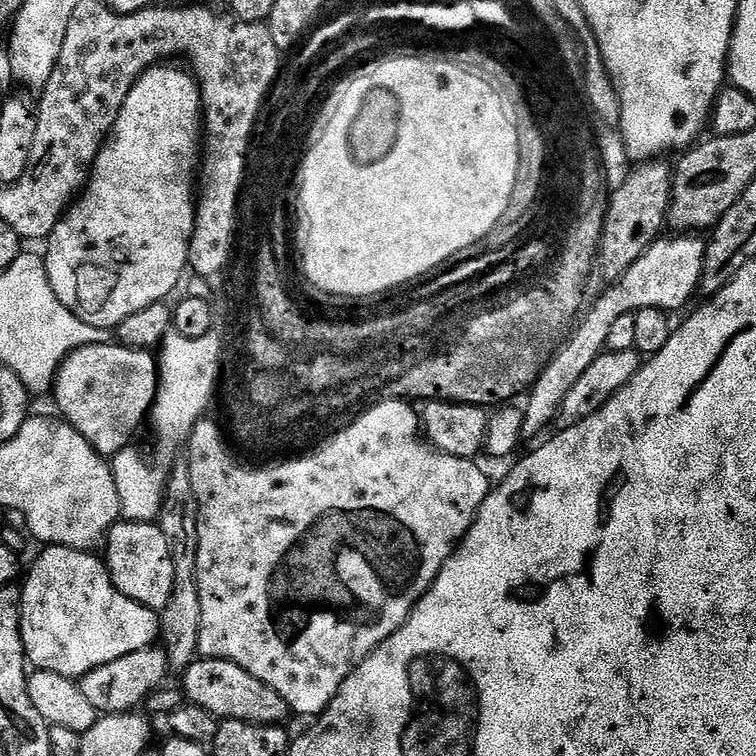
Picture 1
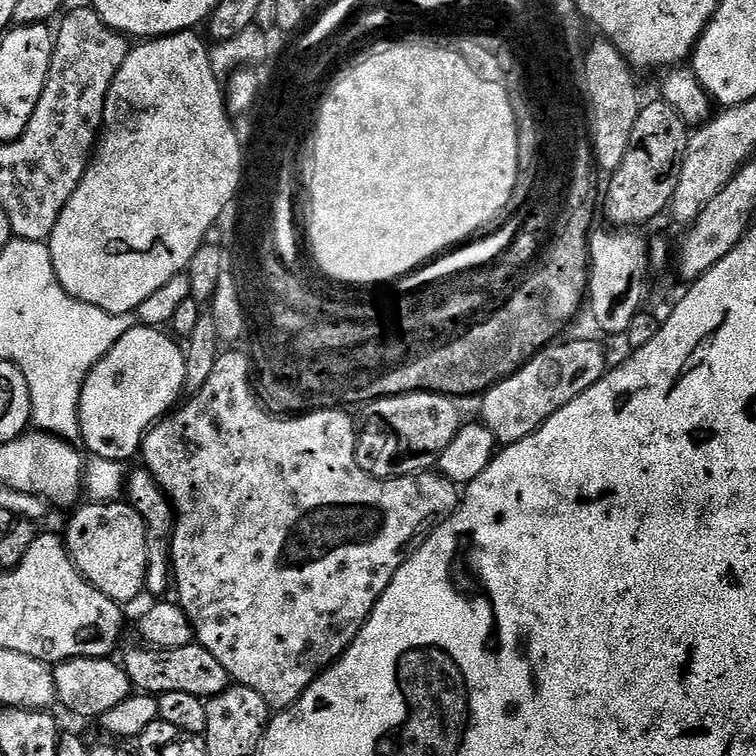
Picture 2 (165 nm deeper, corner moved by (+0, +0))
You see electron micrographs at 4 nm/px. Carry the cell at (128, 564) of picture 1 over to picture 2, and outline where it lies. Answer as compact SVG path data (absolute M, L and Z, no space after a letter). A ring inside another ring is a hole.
M127 502L87 503L81 503L71 513L68 529L62 532L64 547L72 565L98 590L102 590L106 598L127 606L144 592L150 533L144 519Z

